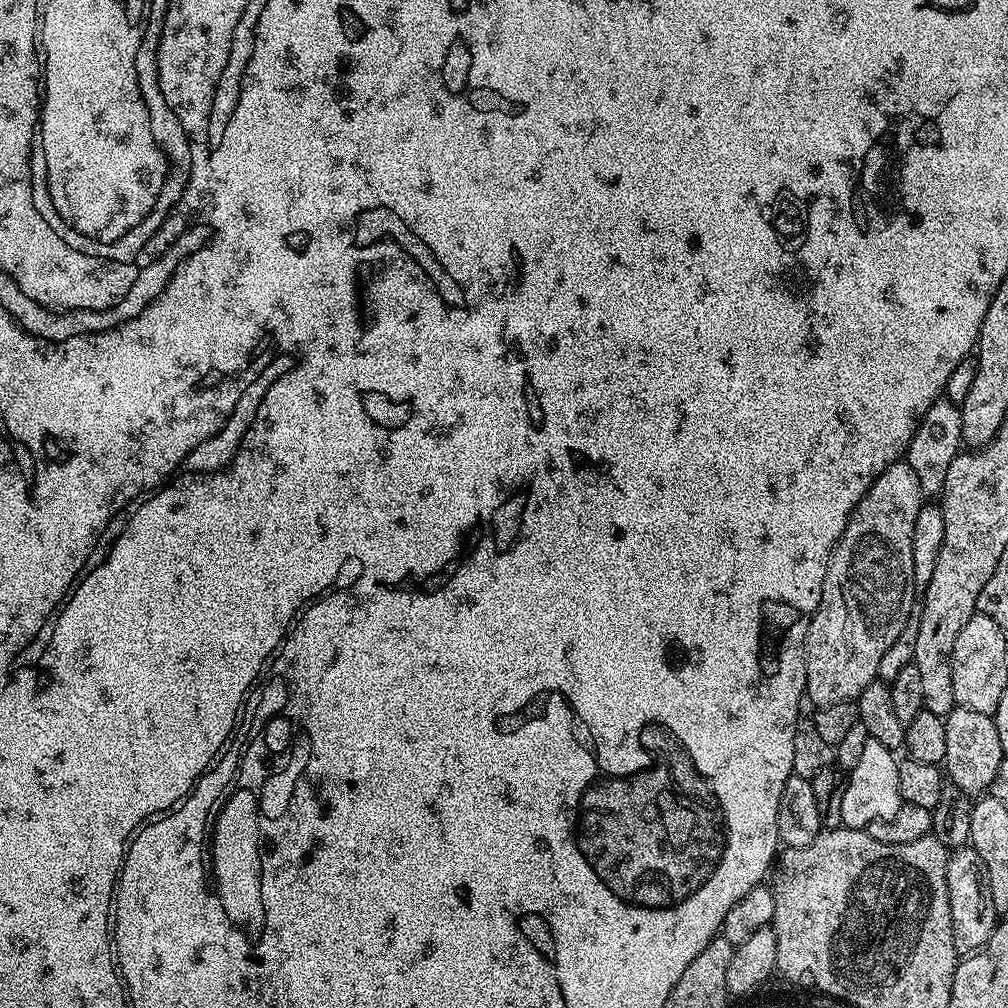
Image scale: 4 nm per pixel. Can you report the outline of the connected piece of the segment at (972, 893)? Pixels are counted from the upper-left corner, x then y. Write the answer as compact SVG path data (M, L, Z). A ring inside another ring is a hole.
M965 846L955 849L949 855L946 886L950 898L950 918L957 953L971 954L980 951L992 931L996 929L998 913L994 906L994 898L990 894L990 878L986 878L986 862L978 858L978 850Z

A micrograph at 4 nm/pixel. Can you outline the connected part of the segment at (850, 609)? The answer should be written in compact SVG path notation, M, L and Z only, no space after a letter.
M897 462L888 467L872 483L868 493L860 499L858 506L852 511L852 516L848 520L846 530L842 534L842 538L836 541L836 549L832 551L832 557L828 563L826 578L822 586L822 598L818 602L816 613L812 616L812 621L808 627L808 641L804 644L806 682L808 683L806 696L809 701L813 700L813 705L837 704L838 702L846 702L847 700L854 702L859 698L862 690L866 690L866 686L870 686L870 682L877 679L878 662L882 662L882 654L886 654L886 650L890 650L890 646L894 646L894 638L898 638L898 634L902 634L902 630L906 626L906 618L914 615L914 609L918 604L918 597L914 590L914 546L912 545L912 539L914 538L914 522L918 519L918 510L922 506L925 496L919 486L918 474L914 472L907 462Z

